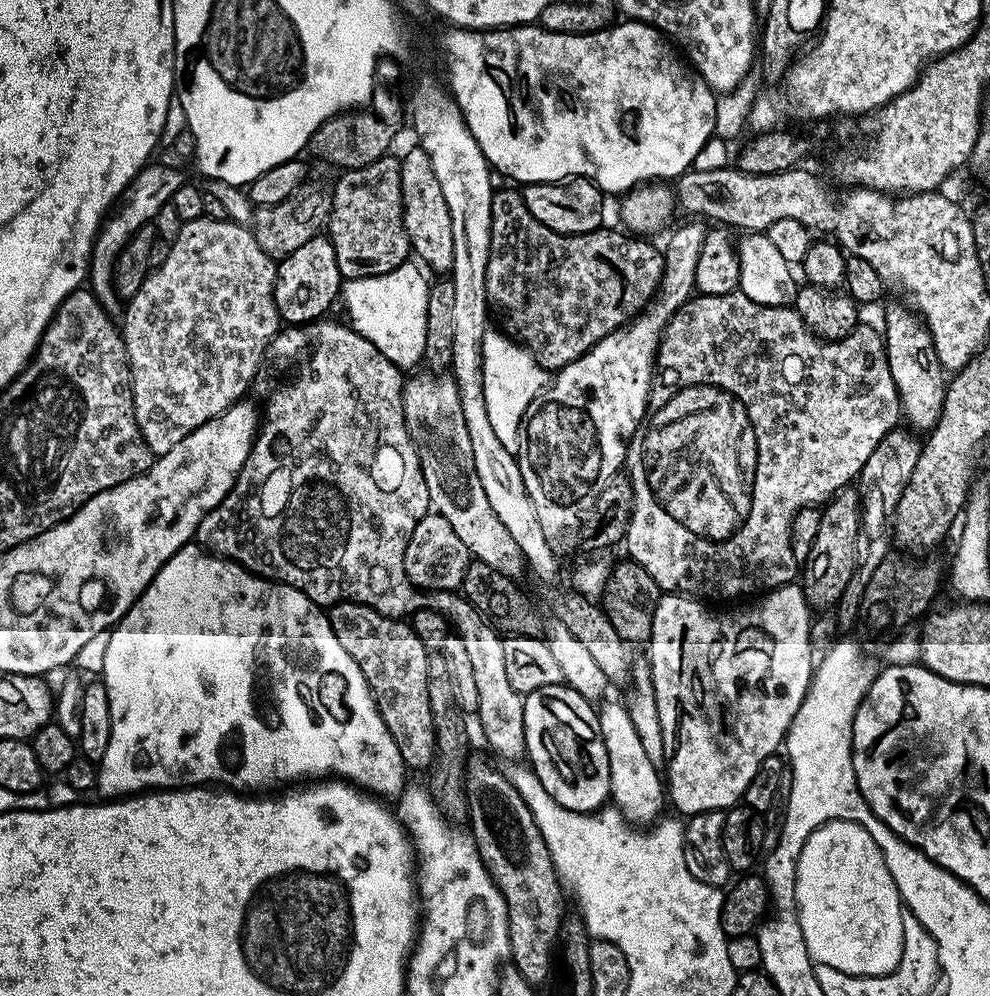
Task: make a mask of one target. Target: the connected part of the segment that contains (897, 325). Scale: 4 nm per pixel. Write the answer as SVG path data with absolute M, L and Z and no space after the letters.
M903 303L901 304L890 305L888 313L884 316L882 335L884 338L886 358L890 366L890 374L894 378L894 386L900 395L900 411L903 419L905 421L909 420L916 428L931 430L942 414L942 402L944 401L944 390L946 387L946 371L942 362L939 361L938 351L935 350L931 334L925 327L924 321L911 307L905 306Z

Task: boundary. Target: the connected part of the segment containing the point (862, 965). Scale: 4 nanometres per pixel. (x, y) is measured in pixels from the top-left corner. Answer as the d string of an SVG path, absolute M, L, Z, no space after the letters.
M834 819L828 820L818 830L811 832L809 838L803 844L802 854L799 855L798 870L795 871L795 902L799 925L802 926L803 941L806 942L807 953L810 954L813 963L820 966L833 966L834 970L842 973L854 974L856 977L881 977L890 974L897 968L904 951L905 930L902 927L904 921L904 903L897 890L893 875L886 867L881 848L874 842L874 838L861 824L851 820Z

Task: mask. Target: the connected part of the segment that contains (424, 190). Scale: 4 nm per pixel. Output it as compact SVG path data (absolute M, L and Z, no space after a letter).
M413 146L405 156L402 156L400 177L402 178L404 225L415 259L425 269L433 268L436 274L451 273L454 262L454 226L450 226L450 209L446 206L442 186L438 186L434 166L430 166L430 158L424 148Z

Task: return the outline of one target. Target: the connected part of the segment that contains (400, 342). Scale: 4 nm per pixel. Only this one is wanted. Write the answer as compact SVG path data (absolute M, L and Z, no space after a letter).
M405 262L394 270L390 270L381 276L371 276L370 278L358 278L357 280L344 280L342 284L342 304L348 311L350 327L362 338L374 342L382 354L390 362L394 362L401 370L412 370L423 361L424 347L426 346L426 298L428 297L429 281L424 281L425 273L421 265L416 262Z

